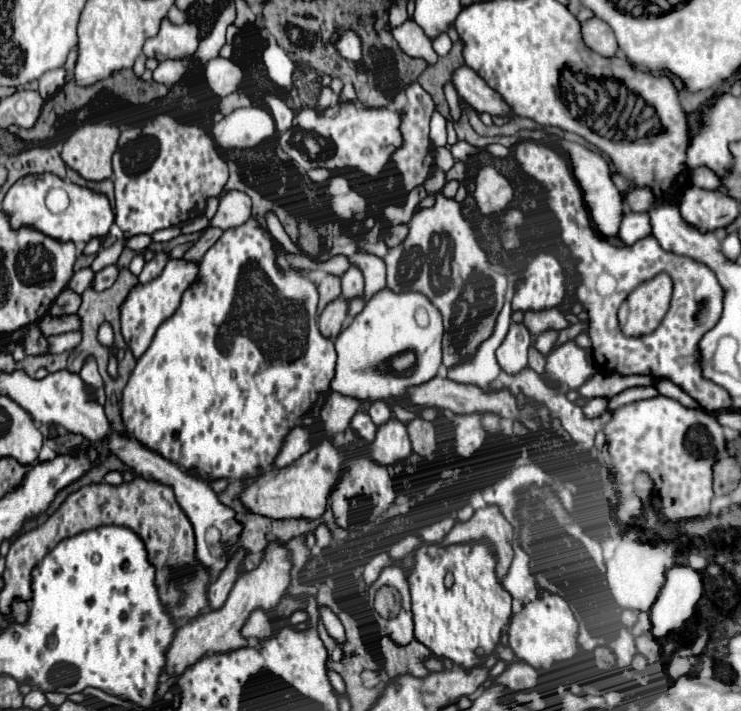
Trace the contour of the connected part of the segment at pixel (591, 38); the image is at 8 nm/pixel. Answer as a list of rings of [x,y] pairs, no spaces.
[[[590,18],[582,24],[582,36],[588,48],[598,52],[600,56],[614,56],[618,50],[618,42],[612,28],[598,18]]]

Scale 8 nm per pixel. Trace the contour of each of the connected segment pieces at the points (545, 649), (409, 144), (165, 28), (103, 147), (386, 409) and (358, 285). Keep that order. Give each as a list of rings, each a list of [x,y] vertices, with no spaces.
[[[546,594],[544,598],[536,598],[536,600],[524,604],[524,608],[512,618],[512,622],[508,626],[508,642],[510,642],[510,648],[514,650],[516,658],[528,662],[532,668],[542,670],[542,672],[550,670],[552,664],[556,664],[556,662],[570,660],[578,652],[578,640],[576,638],[578,638],[578,622],[576,622],[568,602],[558,594]]]
[[[410,84],[406,88],[406,96],[408,96],[406,106],[400,110],[402,112],[402,138],[404,138],[404,144],[402,144],[402,148],[398,148],[398,152],[394,152],[390,162],[394,162],[394,166],[398,168],[398,174],[402,176],[402,190],[410,192],[414,186],[424,184],[426,178],[430,176],[430,172],[434,170],[434,152],[432,152],[432,144],[428,140],[430,116],[434,112],[434,102],[432,102],[430,94],[420,84]]]
[[[162,18],[158,34],[144,42],[144,54],[148,58],[154,56],[158,62],[168,58],[188,58],[196,52],[196,34],[198,30],[194,24],[176,26],[168,18]]]
[[[86,124],[72,132],[62,146],[62,160],[84,180],[112,178],[112,154],[120,130],[114,124]]]
[[[382,400],[372,402],[372,404],[370,404],[368,414],[370,414],[372,422],[374,422],[374,424],[378,424],[378,426],[380,426],[380,424],[384,424],[384,422],[388,422],[388,420],[390,420],[390,416],[392,416],[390,406],[388,406],[386,402],[382,402]]]
[[[348,268],[348,272],[340,278],[342,280],[342,298],[352,300],[364,294],[364,278],[358,268]]]

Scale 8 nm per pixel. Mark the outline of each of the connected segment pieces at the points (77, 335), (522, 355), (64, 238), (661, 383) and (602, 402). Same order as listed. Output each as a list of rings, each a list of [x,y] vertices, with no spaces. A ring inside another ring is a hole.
[[[80,331],[62,334],[62,336],[52,336],[52,338],[48,338],[50,352],[60,354],[60,352],[73,350],[81,342],[81,339],[82,334]]]
[[[512,324],[506,340],[498,348],[498,364],[508,374],[518,374],[528,366],[528,348],[532,346],[532,336],[524,324]]]
[[[42,174],[42,176],[24,176],[22,180],[18,180],[4,196],[4,204],[2,204],[2,212],[8,216],[10,220],[10,228],[18,230],[22,226],[30,226],[54,240],[60,242],[74,242],[74,244],[84,244],[90,238],[102,238],[110,232],[110,228],[114,226],[114,212],[110,208],[110,202],[106,200],[106,196],[90,192],[88,188],[80,188],[72,182],[66,182],[54,174]],[[50,188],[64,188],[68,192],[70,204],[64,212],[60,214],[52,214],[46,204],[46,190]]]
[[[654,378],[654,388],[668,398],[674,398],[678,402],[682,402],[688,408],[698,408],[698,404],[694,404],[694,400],[690,400],[690,396],[686,396],[686,392],[682,392],[676,384],[670,384],[670,380],[662,380],[662,378]]]
[[[592,398],[582,406],[582,412],[586,418],[596,418],[606,410],[606,398]]]

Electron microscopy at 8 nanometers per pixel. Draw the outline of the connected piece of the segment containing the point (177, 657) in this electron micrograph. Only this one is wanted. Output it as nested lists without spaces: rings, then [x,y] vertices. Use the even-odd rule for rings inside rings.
[[[274,544],[274,552],[266,552],[266,560],[262,560],[256,570],[238,576],[226,604],[218,612],[204,612],[198,618],[178,628],[178,636],[174,636],[174,644],[170,644],[170,652],[166,652],[166,662],[168,662],[166,672],[182,674],[190,664],[198,662],[206,654],[230,652],[248,646],[248,640],[242,638],[240,634],[242,624],[256,608],[272,610],[286,594],[288,584],[290,584],[290,564],[286,564],[286,546]]]

